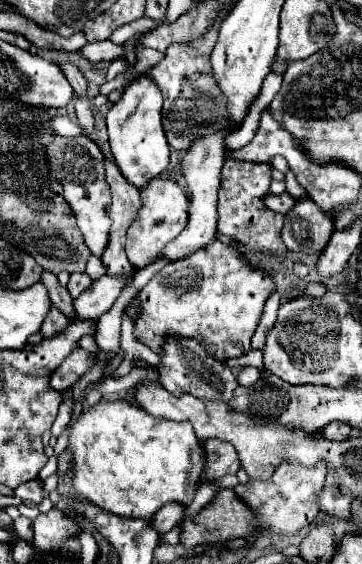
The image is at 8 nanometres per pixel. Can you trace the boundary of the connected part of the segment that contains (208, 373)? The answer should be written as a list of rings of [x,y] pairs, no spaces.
[[[168,341],[164,347],[162,355],[162,365],[160,365],[160,379],[164,387],[170,387],[170,383],[176,383],[182,387],[184,393],[190,393],[202,401],[224,401],[228,403],[232,399],[234,389],[238,387],[236,377],[232,371],[226,367],[226,363],[220,363],[204,353],[198,341]]]

